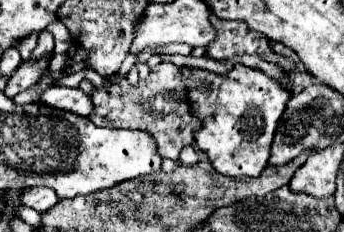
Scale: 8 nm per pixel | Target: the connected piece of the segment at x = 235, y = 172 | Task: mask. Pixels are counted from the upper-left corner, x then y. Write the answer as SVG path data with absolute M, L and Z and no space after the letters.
M236 64L228 74L220 76L220 74L212 74L208 70L198 70L198 68L188 68L188 78L186 78L186 86L190 88L190 98L194 100L192 108L200 110L200 118L204 122L204 128L196 134L196 144L198 148L210 158L212 166L228 176L228 178L256 178L268 164L270 158L270 146L272 146L272 138L274 138L274 130L276 124L286 108L286 102L290 98L290 92L280 88L280 84L266 76L260 70L254 68L246 68L242 64Z

